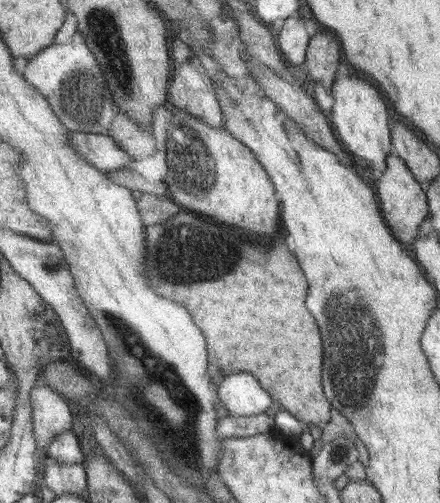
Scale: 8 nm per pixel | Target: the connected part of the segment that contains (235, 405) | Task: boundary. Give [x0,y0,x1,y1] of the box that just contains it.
[217,372,273,416]

